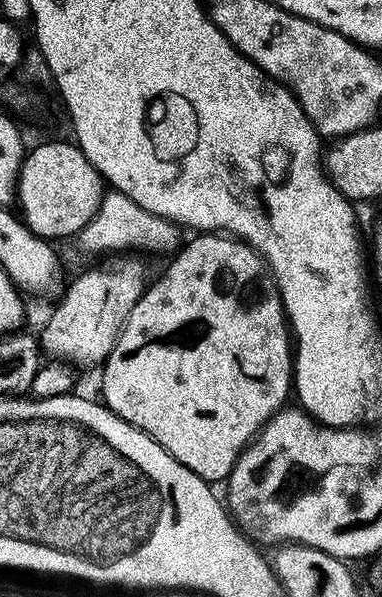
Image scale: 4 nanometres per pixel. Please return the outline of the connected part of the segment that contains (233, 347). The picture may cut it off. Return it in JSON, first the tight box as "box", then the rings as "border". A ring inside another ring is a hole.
{"box":[100,231,294,483],"border":[[[204,231],[193,237],[196,238],[189,245],[187,242],[169,260],[173,261],[169,263],[168,270],[157,281],[155,278],[145,288],[138,303],[134,303],[134,311],[130,311],[110,355],[102,363],[104,374],[100,377],[100,389],[104,392],[103,404],[108,406],[109,411],[154,438],[169,455],[178,459],[178,463],[194,471],[194,475],[198,475],[203,481],[217,483],[216,481],[223,482],[227,479],[234,463],[240,458],[240,452],[287,402],[284,400],[290,397],[290,390],[294,385],[294,345],[290,340],[290,326],[284,316],[280,288],[276,286],[276,278],[272,276],[264,258],[247,241],[241,241],[231,235]]]}

